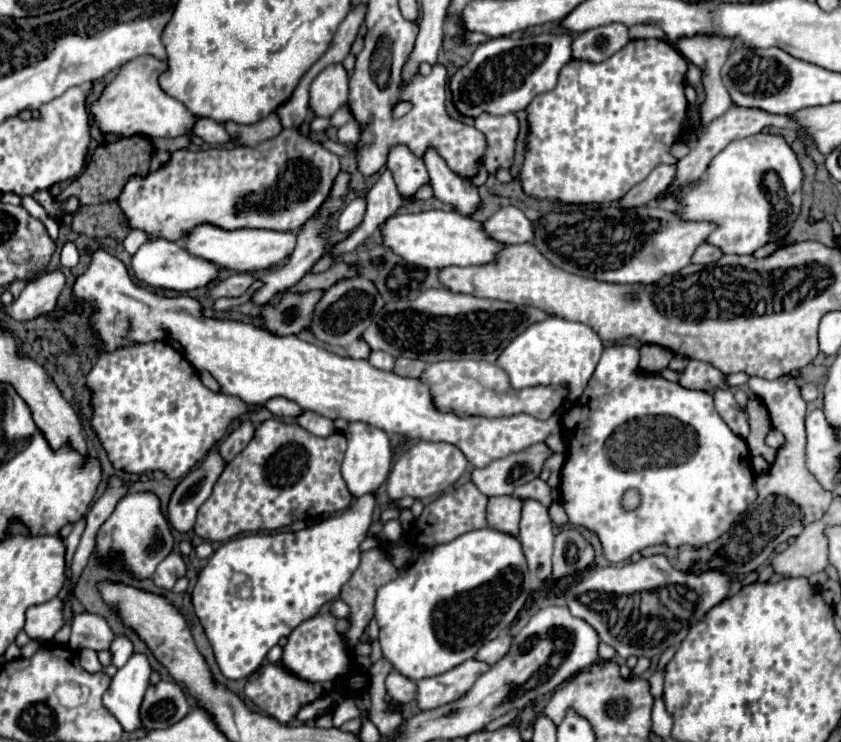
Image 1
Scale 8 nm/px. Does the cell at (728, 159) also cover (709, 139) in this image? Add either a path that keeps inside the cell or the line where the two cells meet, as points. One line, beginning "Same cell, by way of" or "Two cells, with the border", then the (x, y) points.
Two cells, with the border (675, 196), (681, 192), (681, 188), (700, 180), (704, 176), (710, 161), (732, 141), (745, 139), (762, 132)

